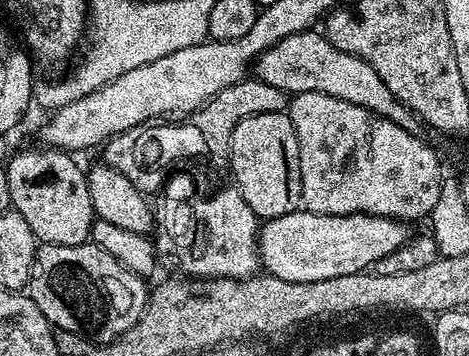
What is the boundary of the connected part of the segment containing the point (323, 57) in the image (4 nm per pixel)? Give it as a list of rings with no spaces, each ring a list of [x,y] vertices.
[[[315,29],[286,36],[286,40],[266,48],[266,52],[262,52],[254,63],[254,74],[266,84],[274,84],[274,88],[292,96],[317,90],[326,96],[334,96],[346,104],[358,104],[371,114],[390,120],[404,130],[416,132],[422,126],[420,119],[412,113],[412,109],[403,106],[397,100],[394,92],[386,88],[382,76],[378,76],[378,72],[374,72],[374,68],[370,68],[366,60],[350,52],[342,52],[342,48],[334,48],[334,44],[330,44],[323,33]]]

